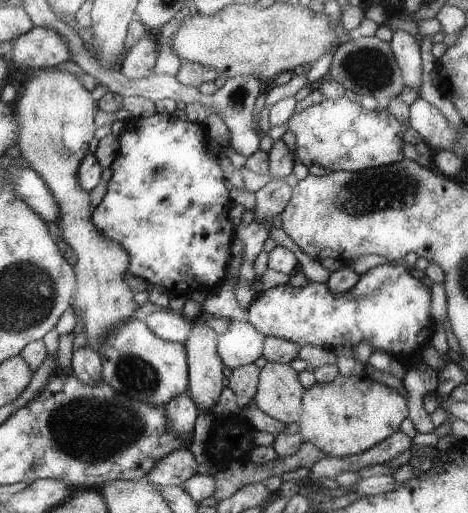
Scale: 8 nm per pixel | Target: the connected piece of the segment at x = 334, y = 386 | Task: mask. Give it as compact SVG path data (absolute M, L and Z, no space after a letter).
M339 375L329 384L317 383L314 388L305 390L302 410L298 424L304 440L318 446L320 452L326 452L326 457L340 458L363 454L390 439L399 432L410 412L406 398L396 388L366 375Z

